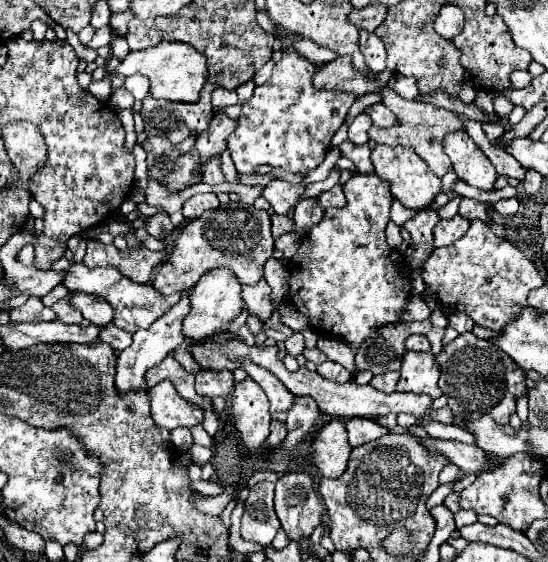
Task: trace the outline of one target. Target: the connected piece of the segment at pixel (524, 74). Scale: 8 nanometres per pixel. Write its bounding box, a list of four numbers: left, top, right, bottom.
[510,70,532,88]

